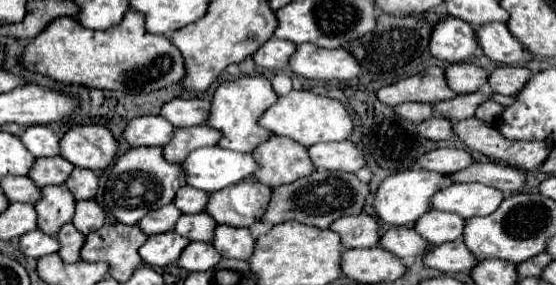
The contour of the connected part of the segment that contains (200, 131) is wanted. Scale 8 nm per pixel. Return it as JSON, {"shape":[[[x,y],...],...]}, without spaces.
{"shape":[[[191,126],[191,128],[177,128],[173,132],[173,140],[163,146],[163,156],[167,162],[179,164],[189,152],[201,146],[215,146],[221,138],[221,132],[209,130],[209,126]]]}

